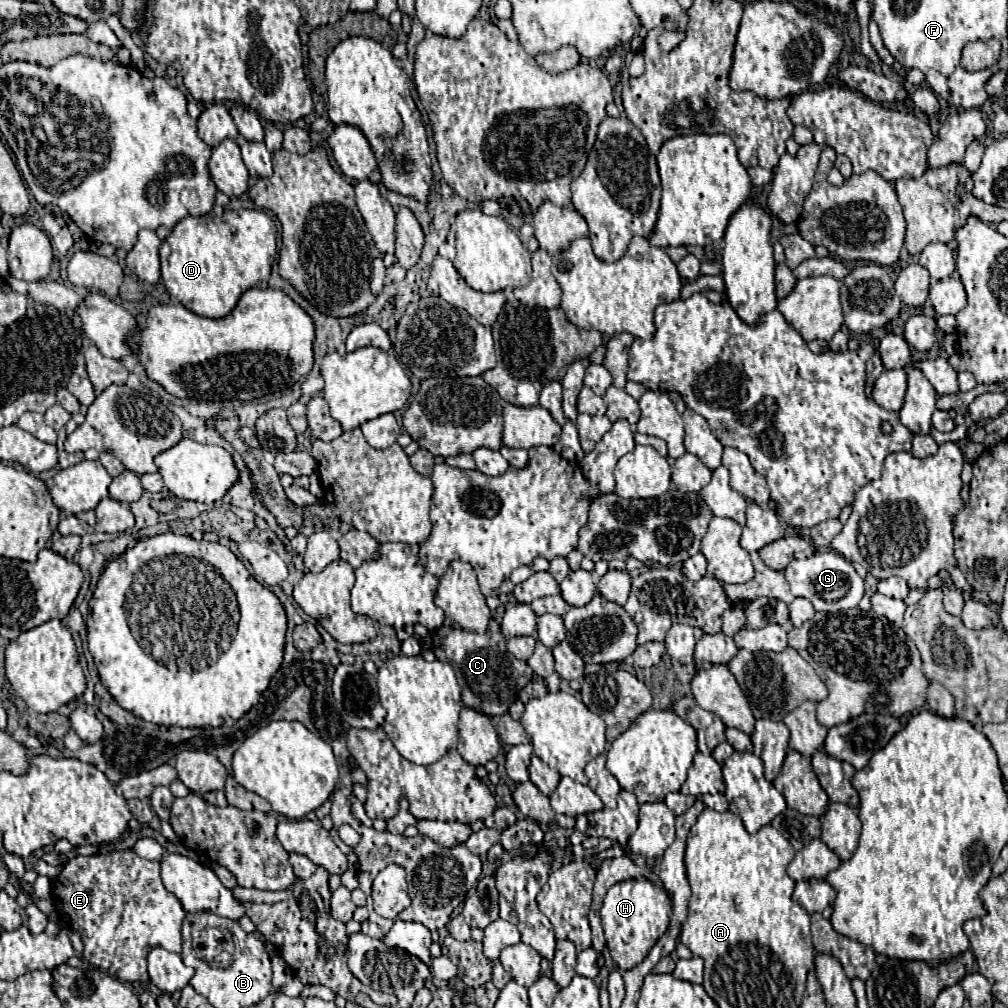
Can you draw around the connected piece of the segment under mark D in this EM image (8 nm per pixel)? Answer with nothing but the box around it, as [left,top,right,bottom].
[160,209,278,319]

